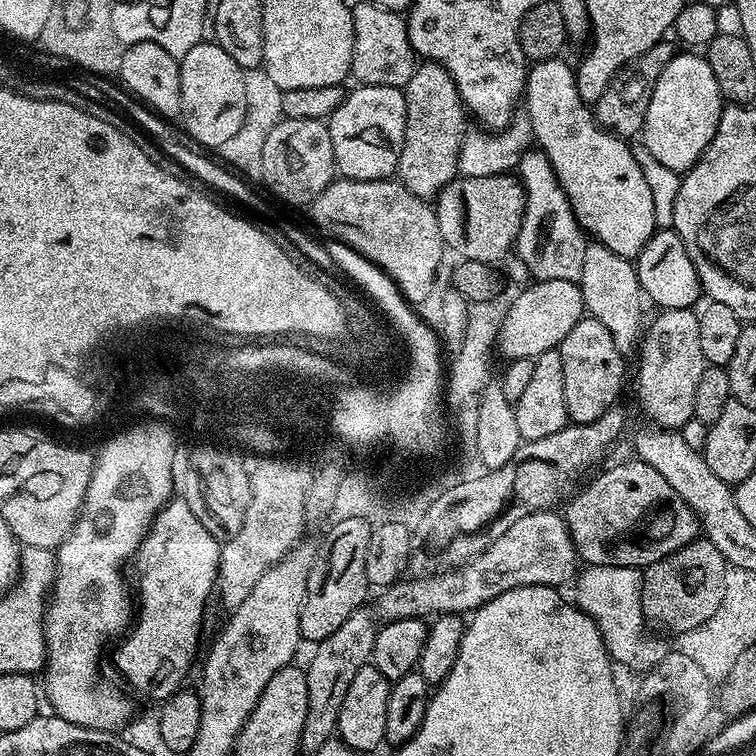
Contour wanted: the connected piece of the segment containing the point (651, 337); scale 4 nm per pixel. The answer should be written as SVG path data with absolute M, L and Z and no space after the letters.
M669 308L661 311L659 315L652 325L651 323L647 325L638 348L638 357L640 356L636 380L638 398L653 425L678 430L686 421L694 418L695 391L698 390L699 379L708 363L702 354L702 346L698 346L698 318L692 308Z

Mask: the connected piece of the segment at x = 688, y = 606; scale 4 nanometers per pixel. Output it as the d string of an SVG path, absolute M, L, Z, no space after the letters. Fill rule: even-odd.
M707 538L694 539L686 546L674 550L674 554L654 562L642 572L644 581L640 593L645 621L652 623L653 620L654 623L661 624L666 631L672 634L679 634L700 626L718 610L719 603L722 602L728 569L729 565L724 563L722 554L718 554L718 546L714 546Z

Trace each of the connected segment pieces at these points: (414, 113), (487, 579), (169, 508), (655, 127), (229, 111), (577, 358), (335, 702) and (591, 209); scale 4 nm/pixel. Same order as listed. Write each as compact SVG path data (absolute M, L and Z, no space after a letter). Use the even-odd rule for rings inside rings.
M432 61L417 65L404 89L404 97L407 104L406 133L396 176L416 197L430 202L459 175L459 154L468 133L468 112L452 75Z
M545 510L518 518L506 534L499 536L487 550L460 568L453 568L450 572L420 574L417 580L404 578L391 587L385 587L379 593L379 615L390 621L405 620L411 616L432 618L442 612L471 614L506 590L522 586L559 589L560 584L571 585L578 575L576 547L572 545L563 515L554 511Z
M173 498L161 508L159 514L154 518L148 534L140 543L140 551L138 553L138 561L140 560L140 596L138 592L138 611L134 616L134 623L131 625L130 631L115 645L116 648L116 668L124 675L124 680L133 688L131 691L137 697L149 696L155 702L163 702L168 697L173 696L175 692L181 691L184 679L188 676L188 671L192 668L192 663L196 660L196 651L200 648L200 627L204 624L204 611L208 608L208 599L213 599L216 592L216 573L220 571L220 550L221 541L216 540L210 530L206 530L206 526L202 526L202 522L198 522L198 518L194 518L194 510L190 510L190 506L182 498Z
M692 50L681 53L681 56L680 53L673 55L662 74L658 74L642 129L642 143L646 149L664 166L679 174L691 170L706 146L710 146L722 111L722 97L710 62Z
M201 42L196 46L191 47L186 54L179 59L180 61L180 81L182 82L182 110L180 111L179 119L184 120L184 128L197 140L200 144L205 144L210 150L216 150L222 146L222 142L230 142L239 132L239 128L243 126L247 118L247 96L243 76L245 69L238 66L238 62L234 62L234 58L230 58L230 54L226 54L226 50L222 50L220 45L215 42Z
M585 318L566 334L558 351L562 354L562 379L566 389L566 410L569 421L573 424L594 422L608 408L617 403L620 387L624 384L624 364L626 358L614 346L614 338L610 338L610 330L602 326L602 322Z
M367 607L354 610L354 614L350 614L350 618L346 618L346 622L342 622L342 626L330 634L330 638L316 644L314 660L306 678L306 723L302 726L300 739L301 749L305 753L314 754L326 741L333 739L338 726L338 710L342 710L342 698L346 698L350 681L363 664L371 661L378 620L368 611Z
M564 58L535 61L529 67L524 83L522 104L523 107L528 107L526 115L533 128L533 141L538 145L539 151L546 154L548 167L562 186L581 229L595 243L614 250L614 254L625 258L639 256L652 233L657 231L653 195L650 194L645 175L642 174L640 161L634 159L629 141L612 135L611 131L596 123L593 109L580 99L573 65L568 65Z

